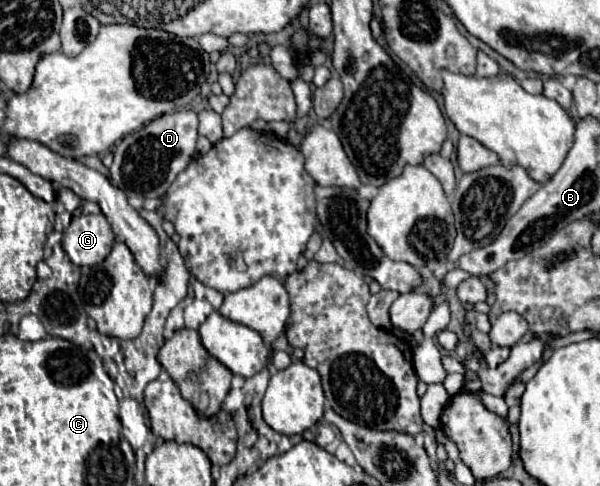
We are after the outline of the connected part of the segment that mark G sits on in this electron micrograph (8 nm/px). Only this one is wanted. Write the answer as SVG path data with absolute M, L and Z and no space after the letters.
M102 213L74 215L64 231L62 247L74 265L98 265L114 245L114 233Z

